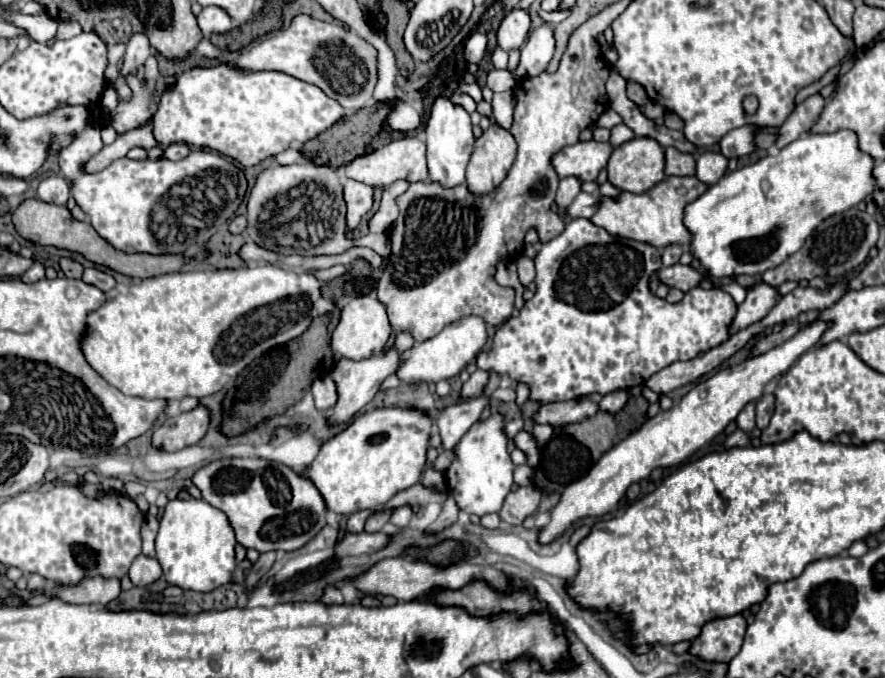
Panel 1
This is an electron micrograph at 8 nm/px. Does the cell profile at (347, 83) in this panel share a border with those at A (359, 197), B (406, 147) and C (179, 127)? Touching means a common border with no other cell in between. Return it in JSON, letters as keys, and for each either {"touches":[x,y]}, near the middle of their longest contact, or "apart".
{"A":"apart","B":"apart","C":{"touches":[300,80]}}

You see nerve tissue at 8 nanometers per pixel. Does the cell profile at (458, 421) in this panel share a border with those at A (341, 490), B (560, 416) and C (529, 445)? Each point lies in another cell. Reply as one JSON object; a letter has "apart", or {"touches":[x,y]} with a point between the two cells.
{"A":{"touches":[431,418]},"B":"apart","C":"apart"}

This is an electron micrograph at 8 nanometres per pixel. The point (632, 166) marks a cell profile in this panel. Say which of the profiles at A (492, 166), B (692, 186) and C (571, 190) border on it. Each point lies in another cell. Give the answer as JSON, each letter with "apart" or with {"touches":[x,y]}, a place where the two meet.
{"A":"apart","B":{"touches":[645,190]},"C":"apart"}

